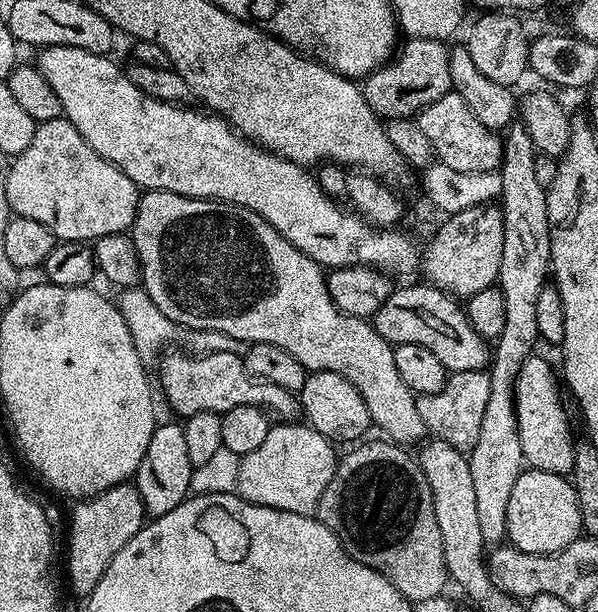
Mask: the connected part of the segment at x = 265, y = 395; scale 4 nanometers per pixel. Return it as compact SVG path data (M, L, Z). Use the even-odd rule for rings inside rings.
M172 349L159 360L160 366L160 387L164 390L164 399L180 414L180 417L187 417L202 413L223 413L234 409L238 405L254 405L260 407L268 414L269 420L276 423L291 423L301 418L300 400L297 392L282 389L282 385L267 383L261 379L254 379L244 367L241 356L231 351L209 351L207 353L189 353L187 350Z

